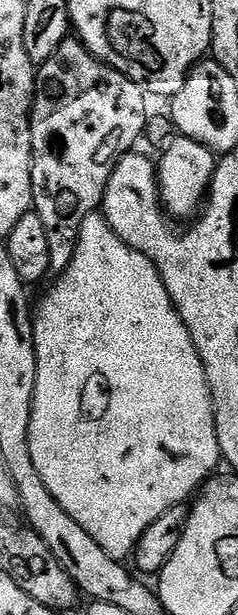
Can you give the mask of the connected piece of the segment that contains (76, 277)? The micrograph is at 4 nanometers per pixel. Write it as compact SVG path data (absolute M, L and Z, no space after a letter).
M90 217L85 220L79 229L75 257L67 270L60 272L58 279L61 280L46 293L45 300L38 307L36 304L33 319L37 376L29 430L31 461L35 461L35 469L39 472L39 477L43 477L43 485L51 489L51 497L55 497L55 501L63 505L63 509L67 509L67 513L71 513L71 517L75 517L75 521L79 521L79 525L83 525L83 529L87 529L87 533L95 537L95 541L99 541L99 545L103 545L107 553L111 553L111 557L125 561L132 556L139 537L143 537L143 533L147 533L147 529L155 525L155 521L159 521L159 517L163 517L167 509L182 506L218 470L217 463L220 464L222 458L219 437L213 420L213 395L209 392L209 382L199 353L155 265L143 253L128 247L112 231L111 225L104 217Z

